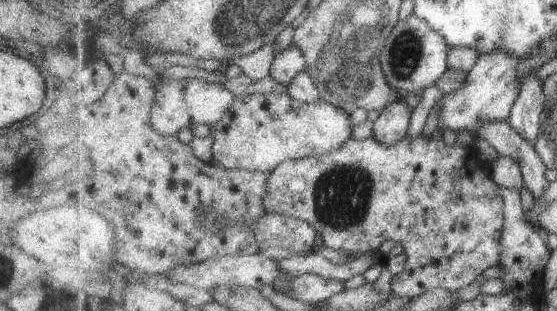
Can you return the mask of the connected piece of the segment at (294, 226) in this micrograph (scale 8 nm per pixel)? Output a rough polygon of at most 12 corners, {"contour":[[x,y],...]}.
{"contour":[[287,214],[252,223],[260,251],[276,262],[316,249],[317,230]]}

